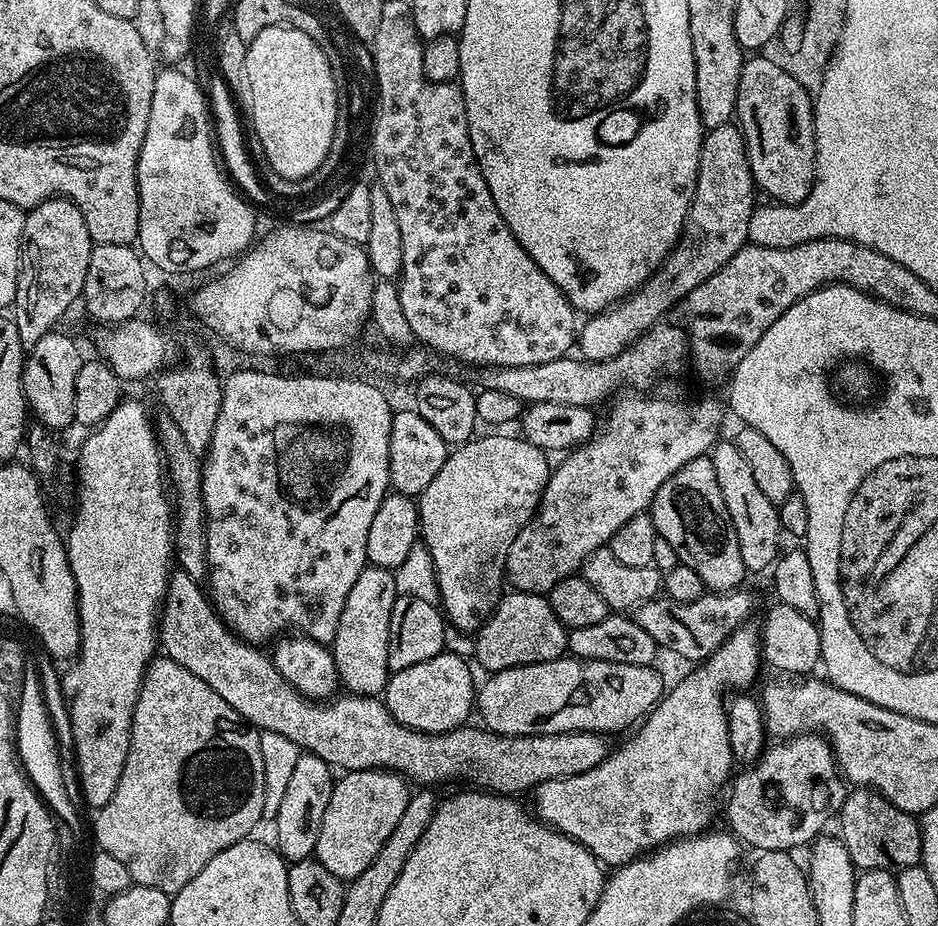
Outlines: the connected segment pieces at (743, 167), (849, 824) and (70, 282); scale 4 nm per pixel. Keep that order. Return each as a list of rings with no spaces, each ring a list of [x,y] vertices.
[[[731,123],[707,129],[704,133],[702,150],[698,158],[696,189],[692,195],[680,237],[672,249],[668,251],[668,257],[664,259],[663,264],[649,276],[648,281],[634,289],[623,300],[618,300],[615,304],[605,308],[603,312],[589,315],[585,319],[588,321],[585,324],[583,321],[579,325],[579,355],[586,360],[609,360],[618,354],[622,354],[640,337],[645,336],[672,307],[678,302],[682,302],[682,298],[686,298],[686,294],[690,294],[690,290],[698,290],[698,286],[702,286],[702,282],[706,282],[706,278],[718,274],[718,270],[722,270],[722,266],[726,266],[726,262],[730,262],[730,258],[734,258],[734,254],[738,254],[738,250],[742,250],[744,245],[749,243],[750,218],[756,207],[754,181],[748,161],[748,151],[739,127],[735,123]]]
[[[859,786],[853,787],[842,802],[839,824],[839,839],[843,840],[857,869],[865,872],[886,870],[895,873],[901,868],[921,863],[921,821],[911,812],[898,810],[888,799],[876,792]]]
[[[53,198],[37,208],[27,209],[22,226],[20,281],[14,301],[18,338],[25,350],[32,348],[42,334],[53,331],[59,325],[56,323],[67,314],[68,307],[83,297],[93,247],[82,210],[78,210],[74,202]]]

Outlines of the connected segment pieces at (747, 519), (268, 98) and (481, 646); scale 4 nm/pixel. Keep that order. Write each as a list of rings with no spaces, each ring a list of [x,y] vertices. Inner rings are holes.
[[[717,439],[710,455],[714,462],[714,474],[718,474],[718,490],[722,490],[722,502],[726,502],[726,510],[730,510],[730,522],[734,522],[734,534],[738,534],[738,550],[742,554],[745,569],[749,573],[760,572],[763,568],[764,571],[771,569],[772,565],[776,563],[776,557],[782,551],[779,507],[772,504],[770,498],[766,498],[766,494],[762,494],[762,489],[754,483],[754,474],[750,471],[746,458],[742,458],[738,446],[731,439]]]
[[[287,24],[262,30],[247,46],[244,80],[252,103],[251,131],[256,132],[273,172],[283,180],[306,178],[322,166],[338,122],[330,62],[310,34]]]
[[[515,590],[509,593],[509,596],[508,593],[501,595],[487,622],[475,633],[475,663],[480,663],[485,673],[491,674],[563,657],[568,647],[569,629],[558,622],[558,614],[554,614],[547,595]]]

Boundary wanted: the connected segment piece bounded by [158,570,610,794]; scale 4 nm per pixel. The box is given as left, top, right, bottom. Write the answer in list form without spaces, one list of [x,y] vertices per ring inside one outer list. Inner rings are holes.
[[[179,570],[173,571],[168,578],[168,593],[164,595],[163,605],[158,613],[158,644],[162,649],[163,655],[168,656],[174,662],[178,662],[178,666],[186,666],[186,670],[190,670],[190,674],[194,674],[194,678],[202,678],[202,682],[206,682],[206,686],[210,686],[210,690],[214,690],[214,694],[218,694],[218,698],[222,698],[222,702],[226,702],[239,716],[241,716],[247,724],[251,724],[253,728],[260,732],[273,732],[274,734],[282,734],[286,738],[290,738],[290,742],[294,742],[302,750],[312,752],[318,758],[322,758],[327,764],[331,764],[333,769],[343,770],[344,772],[357,772],[358,770],[370,770],[371,768],[382,768],[385,772],[396,772],[399,776],[403,776],[405,780],[416,786],[436,786],[432,784],[440,784],[443,780],[473,780],[473,785],[479,786],[484,790],[491,790],[496,794],[520,794],[516,792],[531,793],[542,782],[550,782],[551,780],[561,780],[567,776],[574,774],[586,774],[586,770],[594,770],[594,766],[598,766],[598,762],[602,762],[610,751],[610,744],[607,744],[605,737],[598,732],[566,732],[566,733],[550,733],[538,734],[537,736],[501,736],[500,734],[485,730],[483,727],[472,728],[473,726],[461,726],[450,730],[449,732],[419,732],[413,728],[402,726],[402,722],[398,722],[390,714],[390,710],[383,702],[383,699],[375,696],[357,696],[355,694],[340,694],[335,698],[329,699],[327,702],[317,702],[309,700],[307,696],[303,696],[298,690],[294,690],[294,686],[290,686],[290,682],[286,682],[286,678],[282,678],[282,674],[278,674],[278,670],[272,665],[271,655],[260,653],[257,647],[249,644],[247,641],[240,639],[228,626],[216,615],[215,607],[206,595],[205,589],[194,578],[190,578],[190,574]]]

